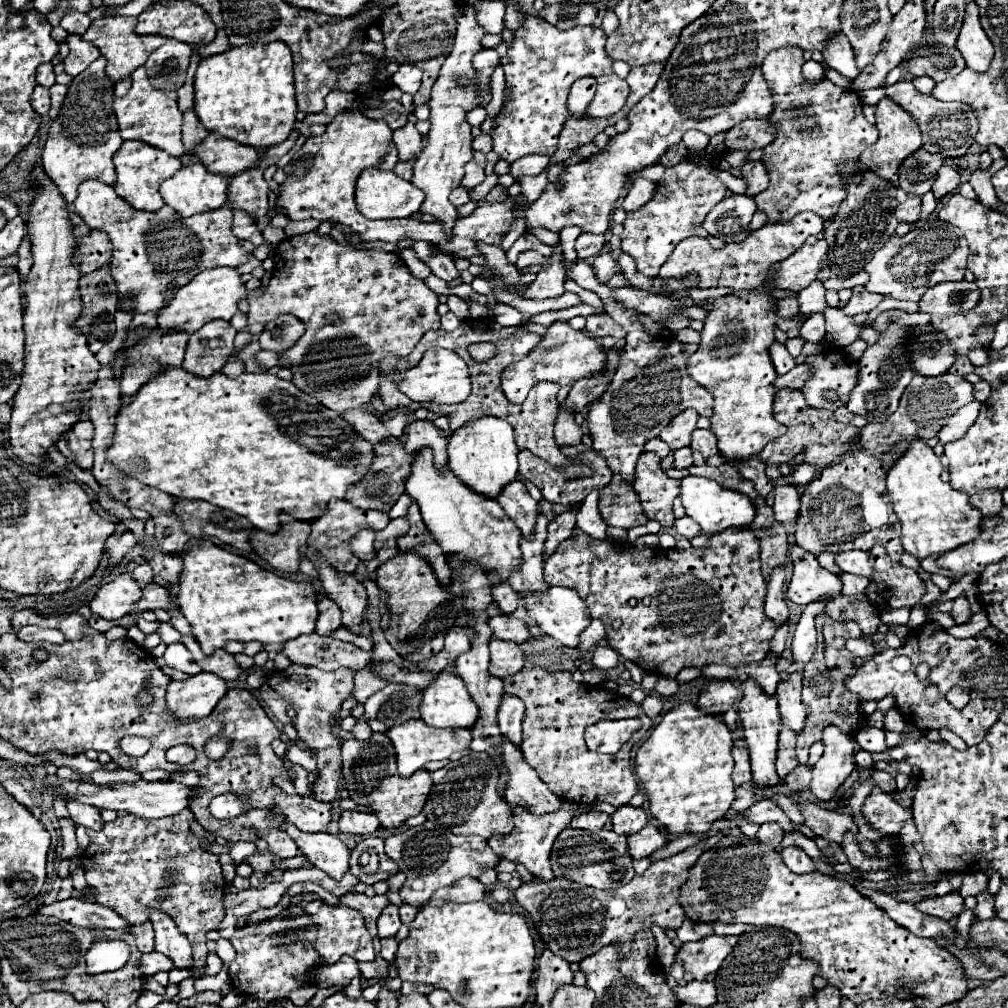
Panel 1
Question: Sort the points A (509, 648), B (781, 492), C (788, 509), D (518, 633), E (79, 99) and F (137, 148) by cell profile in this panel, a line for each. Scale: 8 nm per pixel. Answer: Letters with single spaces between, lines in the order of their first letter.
A
B C
D
E
F

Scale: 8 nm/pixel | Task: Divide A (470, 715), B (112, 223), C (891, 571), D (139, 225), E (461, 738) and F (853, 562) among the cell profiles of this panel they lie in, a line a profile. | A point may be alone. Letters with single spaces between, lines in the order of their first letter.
A
B D
C
E
F

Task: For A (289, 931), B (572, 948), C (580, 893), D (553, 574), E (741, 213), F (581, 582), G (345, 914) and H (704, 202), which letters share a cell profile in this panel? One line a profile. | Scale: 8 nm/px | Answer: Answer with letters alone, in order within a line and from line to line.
A
B C
D F
E
G
H

